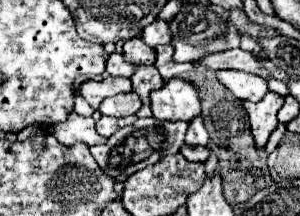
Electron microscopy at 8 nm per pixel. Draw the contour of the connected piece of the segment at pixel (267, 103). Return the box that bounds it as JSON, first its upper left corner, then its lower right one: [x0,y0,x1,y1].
[243,92,283,146]

